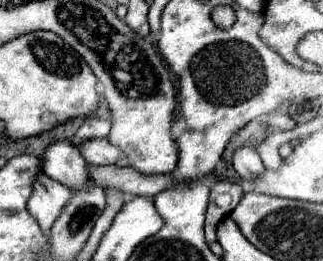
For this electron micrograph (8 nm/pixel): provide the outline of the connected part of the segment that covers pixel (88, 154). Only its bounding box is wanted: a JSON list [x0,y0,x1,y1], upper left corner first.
[79,139,123,165]

